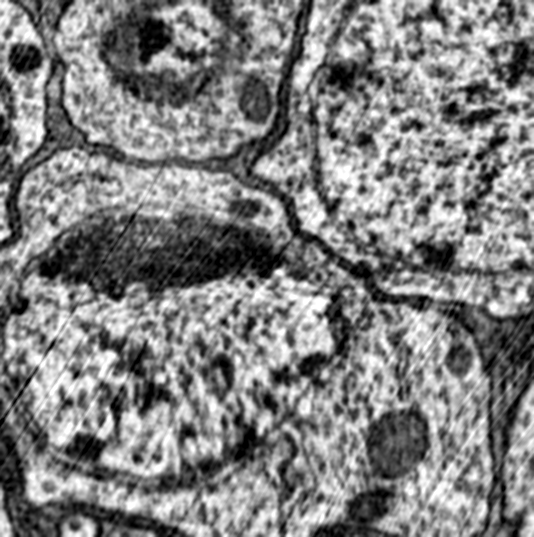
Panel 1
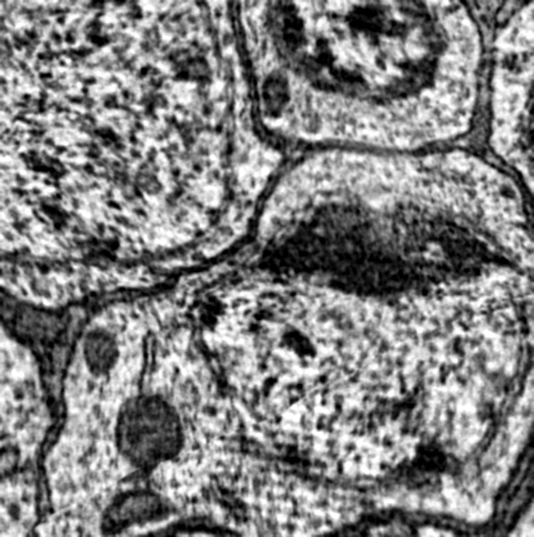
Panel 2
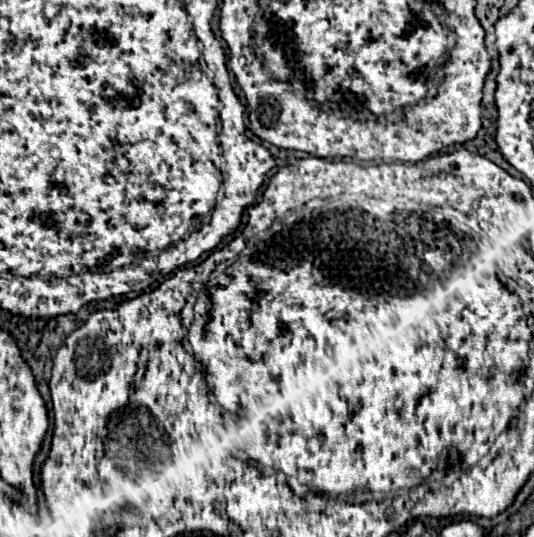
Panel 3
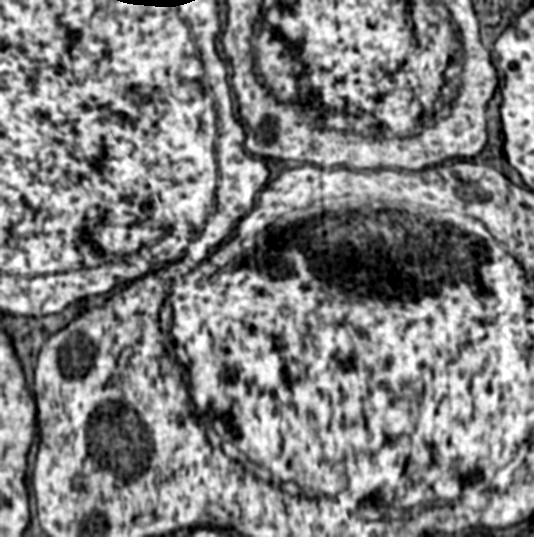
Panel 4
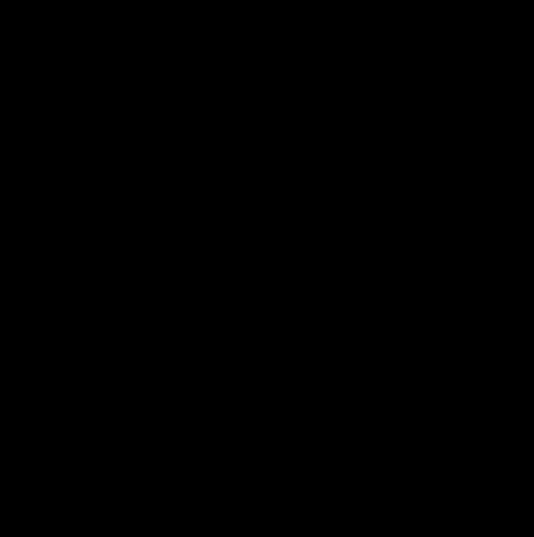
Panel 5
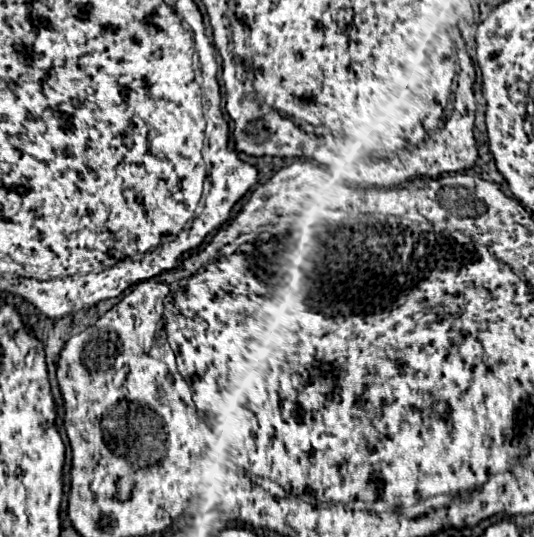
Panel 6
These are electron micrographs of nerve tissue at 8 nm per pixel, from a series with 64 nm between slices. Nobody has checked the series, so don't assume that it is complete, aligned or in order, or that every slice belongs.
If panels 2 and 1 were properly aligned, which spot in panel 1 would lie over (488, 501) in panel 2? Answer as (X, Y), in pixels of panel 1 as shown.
(20, 486)

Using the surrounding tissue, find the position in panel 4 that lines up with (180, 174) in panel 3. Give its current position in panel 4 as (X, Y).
(176, 189)

